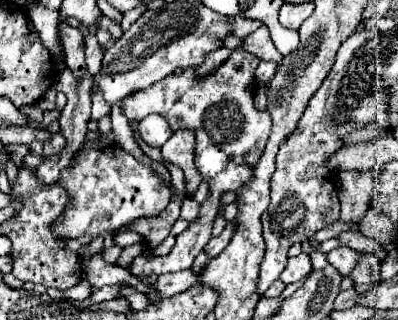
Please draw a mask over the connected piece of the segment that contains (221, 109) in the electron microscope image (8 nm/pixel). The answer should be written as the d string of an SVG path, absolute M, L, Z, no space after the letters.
M242 46L234 48L228 56L228 60L216 68L216 72L208 74L208 76L198 76L196 68L190 70L182 70L180 74L170 74L160 82L154 82L154 86L148 86L146 90L124 98L122 100L122 112L130 122L140 122L142 118L146 118L146 114L160 114L168 120L170 130L192 130L196 134L196 148L194 148L194 164L198 168L198 172L202 174L202 180L208 184L208 198L200 204L200 212L198 218L192 220L188 224L188 228L176 236L176 246L172 248L172 252L168 256L156 256L156 258L146 258L146 256L136 256L132 262L132 274L134 276L144 276L144 274L166 274L166 272L176 272L176 270L184 270L190 268L194 258L202 252L202 248L206 246L206 242L212 238L212 222L214 216L218 212L220 206L220 198L226 192L238 192L238 186L244 186L246 182L250 182L250 178L254 176L254 166L258 164L258 158L262 156L262 150L266 146L268 134L270 134L270 114L260 112L254 108L254 70L258 66L258 56L246 52Z

